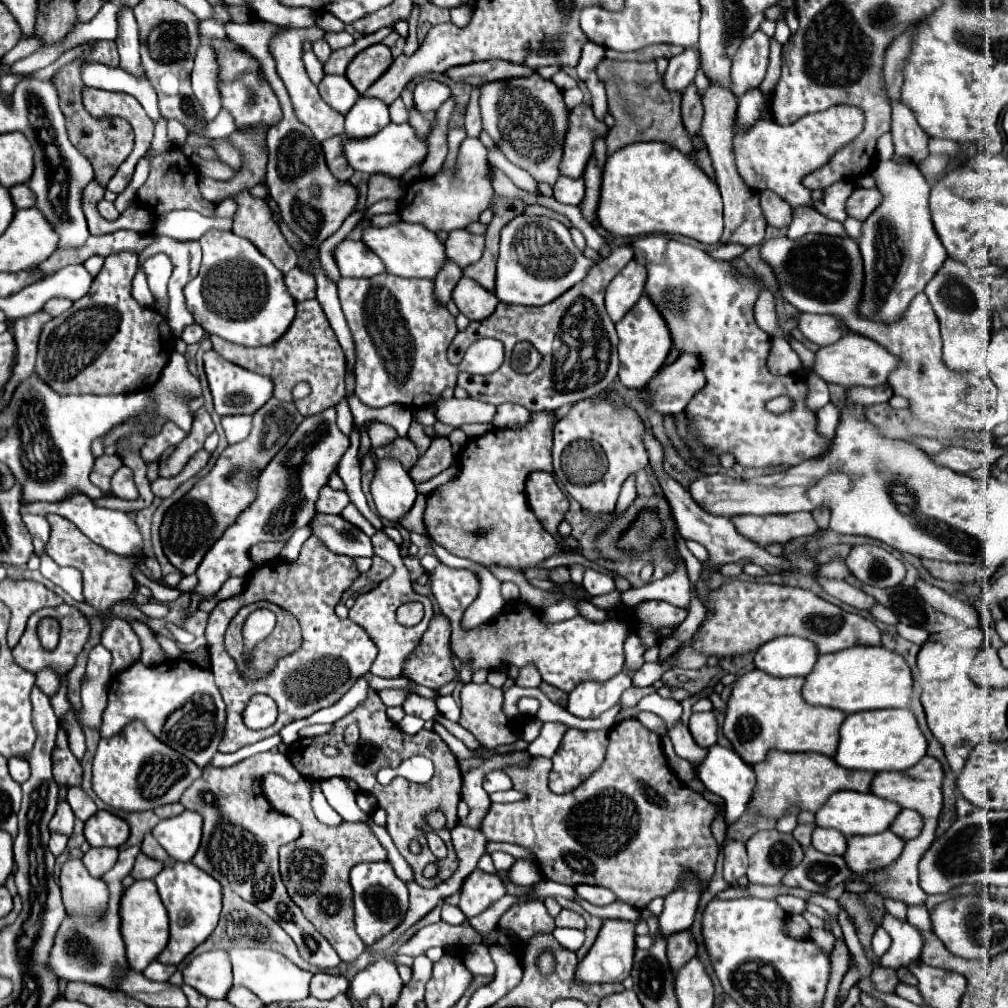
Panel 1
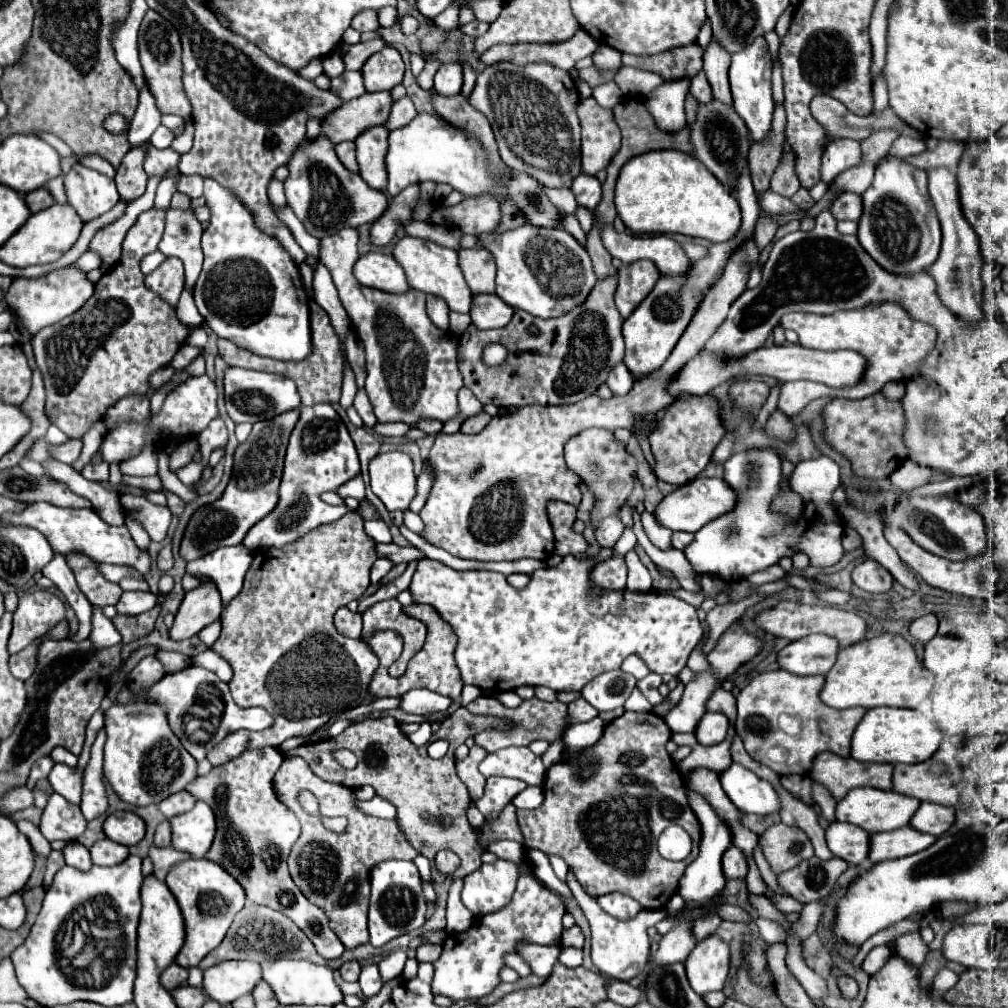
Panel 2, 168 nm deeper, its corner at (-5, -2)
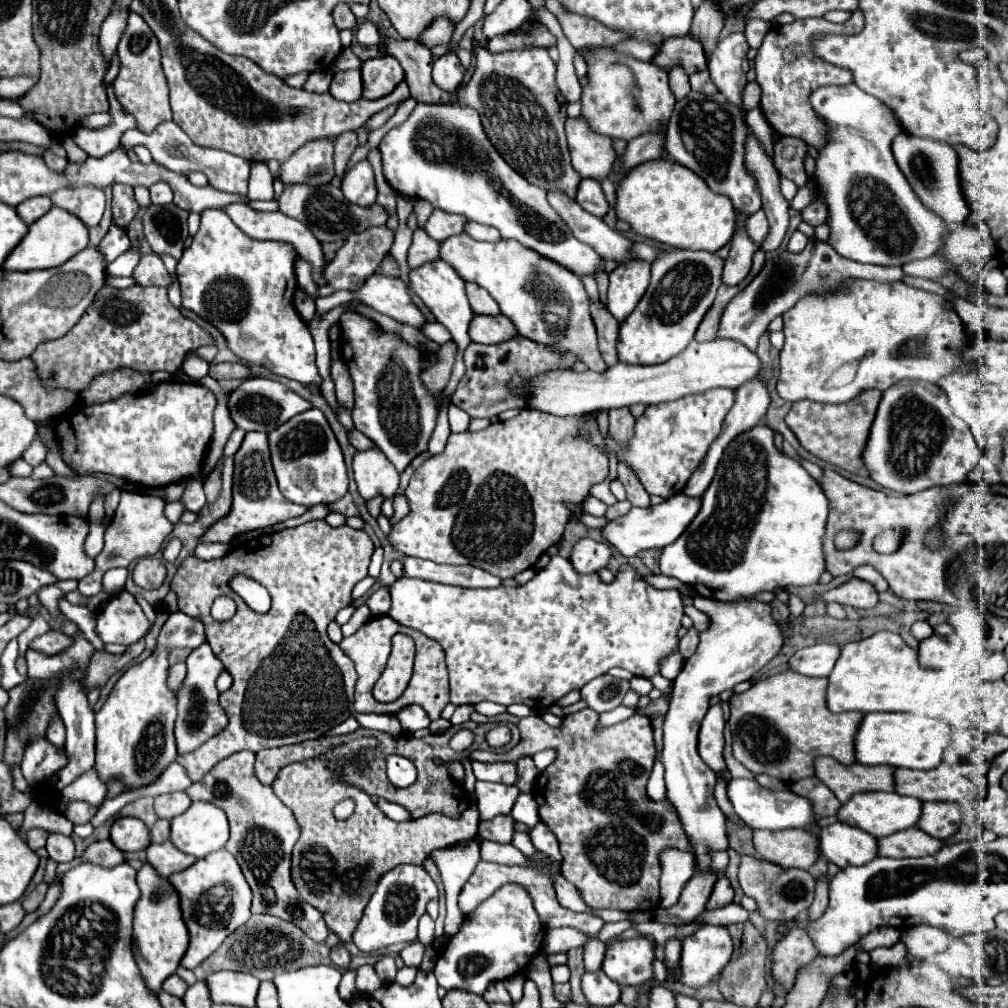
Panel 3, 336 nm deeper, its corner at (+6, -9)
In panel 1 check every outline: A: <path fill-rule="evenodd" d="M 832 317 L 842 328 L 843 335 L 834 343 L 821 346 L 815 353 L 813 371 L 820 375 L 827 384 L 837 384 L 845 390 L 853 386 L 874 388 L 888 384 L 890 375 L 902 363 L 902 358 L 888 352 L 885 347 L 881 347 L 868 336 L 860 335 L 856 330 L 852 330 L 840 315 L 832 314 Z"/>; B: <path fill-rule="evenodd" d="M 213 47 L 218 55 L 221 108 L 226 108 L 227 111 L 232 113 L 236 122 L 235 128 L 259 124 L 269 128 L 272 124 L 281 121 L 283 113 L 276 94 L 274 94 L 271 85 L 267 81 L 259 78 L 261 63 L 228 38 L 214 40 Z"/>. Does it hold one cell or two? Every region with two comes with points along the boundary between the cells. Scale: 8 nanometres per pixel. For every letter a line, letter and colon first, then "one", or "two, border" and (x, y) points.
A: one
B: one

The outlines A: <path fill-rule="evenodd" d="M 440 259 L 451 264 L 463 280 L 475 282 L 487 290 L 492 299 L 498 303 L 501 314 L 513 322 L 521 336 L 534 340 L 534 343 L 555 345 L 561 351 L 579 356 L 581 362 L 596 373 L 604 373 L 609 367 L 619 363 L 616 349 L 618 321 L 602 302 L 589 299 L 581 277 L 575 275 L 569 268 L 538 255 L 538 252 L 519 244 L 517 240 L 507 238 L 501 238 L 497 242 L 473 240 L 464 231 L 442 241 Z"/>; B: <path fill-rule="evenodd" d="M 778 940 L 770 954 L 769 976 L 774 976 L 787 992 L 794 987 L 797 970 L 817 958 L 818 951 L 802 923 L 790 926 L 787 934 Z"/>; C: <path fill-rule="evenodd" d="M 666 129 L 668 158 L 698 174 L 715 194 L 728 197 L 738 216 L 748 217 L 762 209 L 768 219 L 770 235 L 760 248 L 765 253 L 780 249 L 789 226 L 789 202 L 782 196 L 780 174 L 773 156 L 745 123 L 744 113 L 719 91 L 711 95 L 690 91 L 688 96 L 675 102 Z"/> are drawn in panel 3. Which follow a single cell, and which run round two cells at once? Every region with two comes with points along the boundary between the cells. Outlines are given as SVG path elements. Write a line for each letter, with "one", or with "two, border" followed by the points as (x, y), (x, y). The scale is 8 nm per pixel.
A: two, border (590, 300), (588, 302), (588, 311), (595, 329), (598, 350), (608, 367)
B: one
C: two, border (747, 125), (743, 164), (755, 181), (760, 194), (761, 208)

